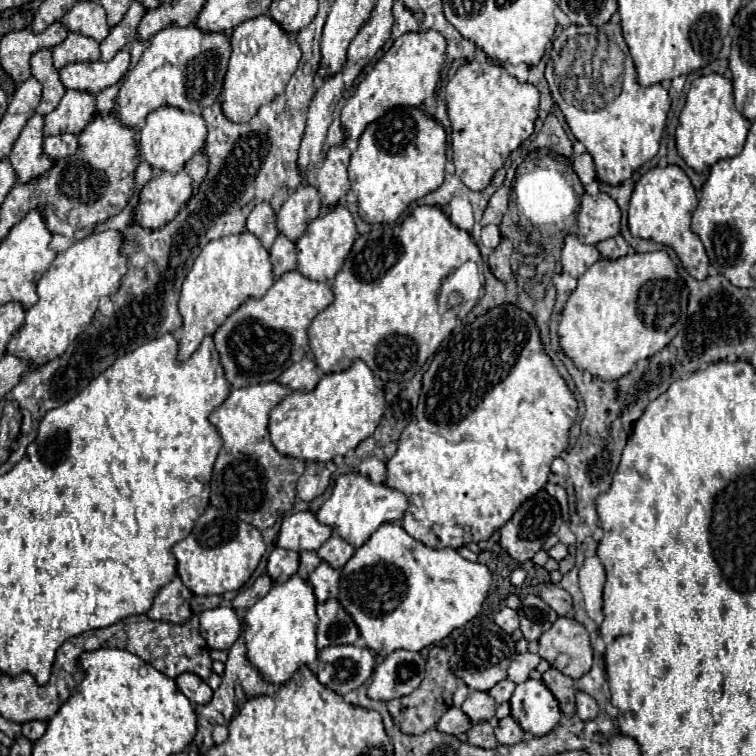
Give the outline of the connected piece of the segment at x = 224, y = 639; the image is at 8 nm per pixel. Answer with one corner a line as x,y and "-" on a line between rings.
230,606
200,614
200,634
212,650
228,650
240,636
240,620

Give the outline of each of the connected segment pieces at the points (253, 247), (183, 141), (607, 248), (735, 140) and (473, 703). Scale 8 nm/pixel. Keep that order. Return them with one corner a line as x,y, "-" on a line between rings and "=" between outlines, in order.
242,232
208,242
182,284
182,294
178,300
178,310
182,316
178,362
188,360
196,352
204,336
212,336
224,324
224,320
238,310
240,304
250,298
262,298
272,284
274,278
268,250
260,246
260,240
254,234
=
160,106
148,114
144,128
140,130
140,156
156,170
180,172
184,164
204,148
206,122
200,114
184,112
174,106
=
620,234
614,238
608,238
604,242
598,242
596,248
598,248
600,256
606,260
618,260
618,258
630,254
630,246
626,244
626,240
=
708,74
692,82
686,104
682,108
678,128
676,128
676,150
682,160
700,174
706,174
716,162
728,160
740,154
750,122
734,108
732,84
724,76
=
470,690
468,698
462,704
462,712
470,718
472,724
490,720
494,716
494,710
496,710
496,702
492,702
492,698
486,692
478,692
478,690

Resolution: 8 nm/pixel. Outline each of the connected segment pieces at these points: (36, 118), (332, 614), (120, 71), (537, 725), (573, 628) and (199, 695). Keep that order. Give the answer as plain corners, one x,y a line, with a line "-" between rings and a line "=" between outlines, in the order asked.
34,114
26,122
8,156
20,182
28,182
28,178
38,178
52,168
54,162
44,152
42,144
44,144
44,116
=
338,600
318,606
316,636
320,650
336,644
354,644
360,638
356,624
352,622
352,618
348,618
348,614
344,614
344,608
=
124,48
112,60
102,62
74,62
60,70
62,84
70,90
84,90
90,94
98,94
100,90
116,84
130,66
130,52
=
528,680
516,686
510,698
512,718
534,738
546,736
562,718
556,698
542,680
=
558,618
552,628
540,636
538,656
572,680
582,678
592,666
592,648
586,628
572,618
=
180,674
176,678
176,686
194,704
208,704
212,700
210,686
204,680
196,678
196,674

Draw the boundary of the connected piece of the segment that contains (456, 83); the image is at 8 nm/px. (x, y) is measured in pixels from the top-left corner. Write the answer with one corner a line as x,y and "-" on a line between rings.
466,62
446,84
446,110
452,126
452,160
456,176
474,192
490,186
498,168
534,132
538,118
538,90
532,84
518,84
502,64

